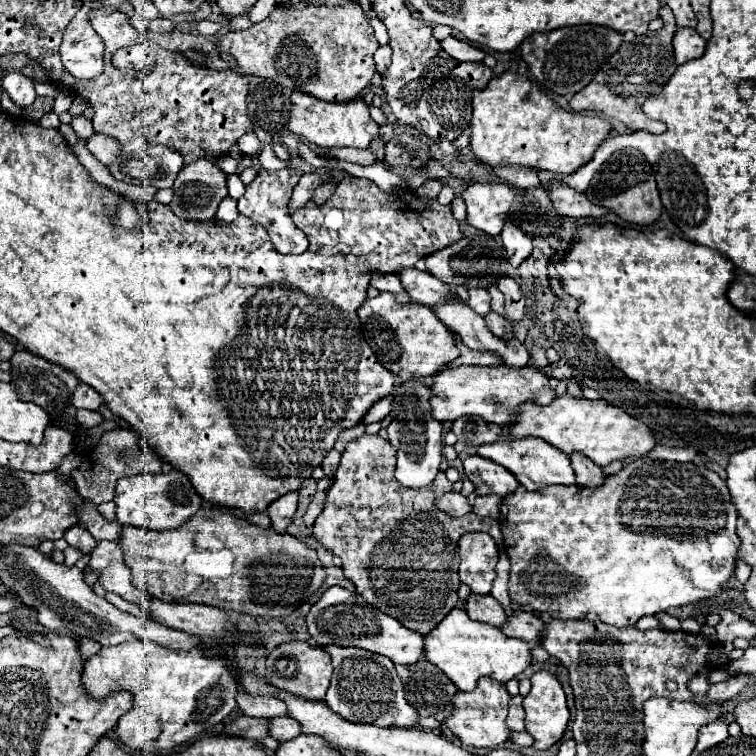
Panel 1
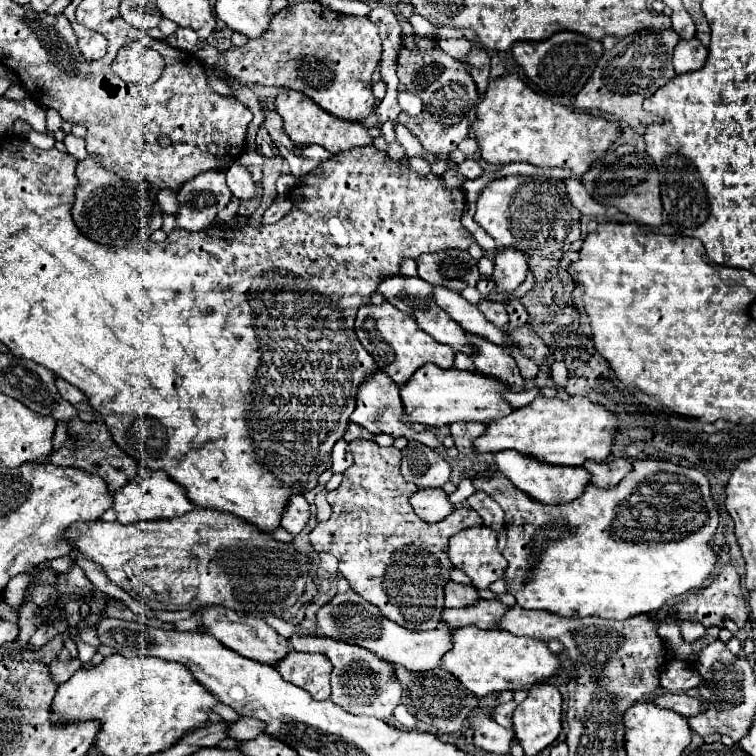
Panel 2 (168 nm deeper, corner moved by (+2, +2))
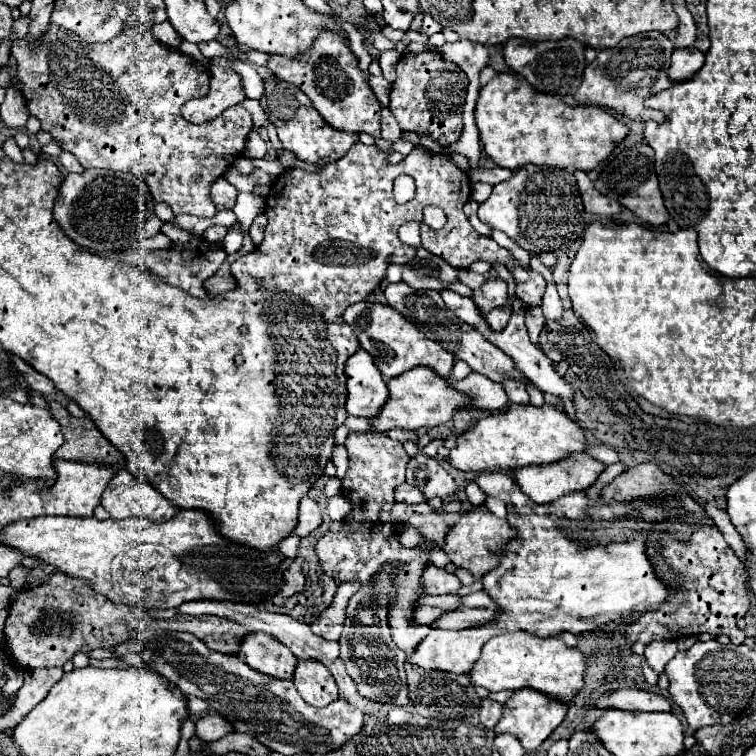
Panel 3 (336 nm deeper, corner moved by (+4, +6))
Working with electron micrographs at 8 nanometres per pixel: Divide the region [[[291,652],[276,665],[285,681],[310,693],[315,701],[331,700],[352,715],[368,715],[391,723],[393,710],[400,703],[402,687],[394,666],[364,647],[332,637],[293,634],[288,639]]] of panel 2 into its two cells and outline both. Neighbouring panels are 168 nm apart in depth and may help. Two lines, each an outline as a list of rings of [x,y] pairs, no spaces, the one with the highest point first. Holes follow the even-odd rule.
[[[293,634],[288,639],[290,648],[303,653],[317,653],[329,658],[332,670],[330,700],[352,715],[368,715],[391,723],[393,710],[400,703],[402,687],[394,672],[394,666],[378,654],[364,647],[346,643],[332,637],[312,634]]]
[[[291,650],[276,668],[285,681],[305,689],[315,701],[330,700],[332,666],[328,657]]]

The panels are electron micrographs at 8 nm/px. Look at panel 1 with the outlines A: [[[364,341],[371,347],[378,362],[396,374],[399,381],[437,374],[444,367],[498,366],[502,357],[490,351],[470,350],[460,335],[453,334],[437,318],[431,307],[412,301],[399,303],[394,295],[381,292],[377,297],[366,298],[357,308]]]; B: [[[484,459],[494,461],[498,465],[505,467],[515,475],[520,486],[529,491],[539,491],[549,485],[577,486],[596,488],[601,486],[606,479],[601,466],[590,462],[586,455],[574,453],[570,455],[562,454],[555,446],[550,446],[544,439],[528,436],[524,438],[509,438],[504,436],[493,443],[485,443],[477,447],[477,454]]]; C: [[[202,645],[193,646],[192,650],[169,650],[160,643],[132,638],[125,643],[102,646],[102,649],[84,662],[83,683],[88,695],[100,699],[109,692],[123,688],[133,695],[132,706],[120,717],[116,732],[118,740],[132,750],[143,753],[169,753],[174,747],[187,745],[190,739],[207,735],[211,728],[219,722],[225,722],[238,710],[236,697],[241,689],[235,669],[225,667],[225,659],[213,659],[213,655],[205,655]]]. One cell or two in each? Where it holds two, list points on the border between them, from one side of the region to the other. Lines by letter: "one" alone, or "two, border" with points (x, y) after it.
A: two, border (454, 334), (458, 354), (446, 366)
B: two, border (568, 455), (572, 469), (576, 483)
C: one

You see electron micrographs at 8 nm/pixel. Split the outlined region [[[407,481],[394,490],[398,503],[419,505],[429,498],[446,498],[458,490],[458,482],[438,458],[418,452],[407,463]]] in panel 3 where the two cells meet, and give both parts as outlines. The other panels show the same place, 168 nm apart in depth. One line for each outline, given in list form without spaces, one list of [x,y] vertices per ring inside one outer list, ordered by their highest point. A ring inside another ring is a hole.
[[[418,452],[407,463],[407,483],[420,489],[425,498],[446,498],[458,490],[458,482],[438,458]]]
[[[407,482],[402,483],[394,490],[394,498],[396,498],[398,503],[408,503],[409,505],[428,503],[425,494],[422,493],[420,489],[417,489],[417,487]]]

